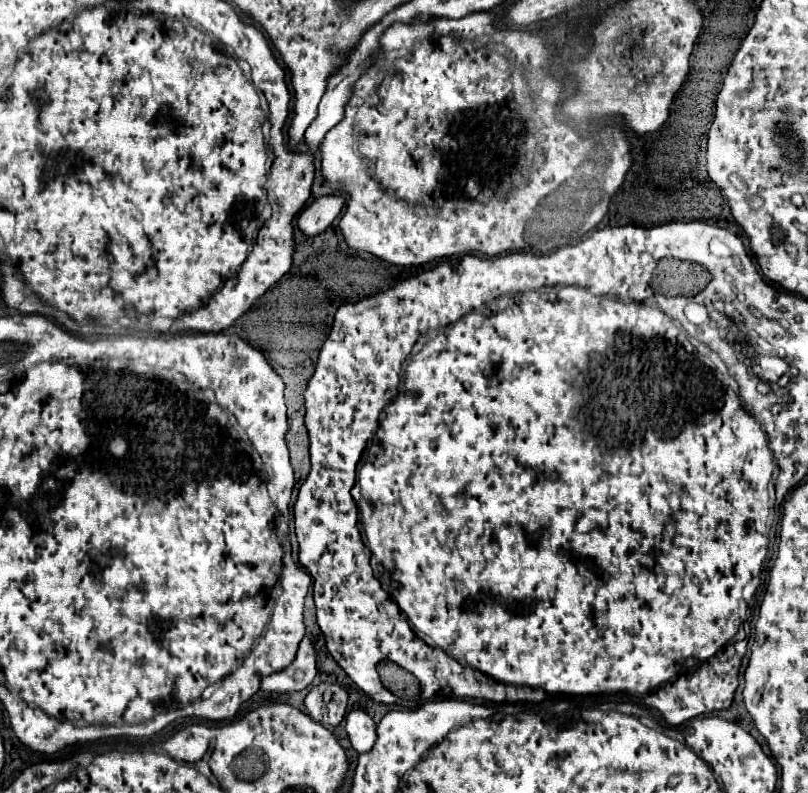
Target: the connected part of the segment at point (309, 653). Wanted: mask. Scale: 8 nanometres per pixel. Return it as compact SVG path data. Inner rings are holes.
M303 637L303 641L299 643L297 649L297 657L295 661L285 667L283 671L277 671L269 677L265 677L261 681L261 691L267 693L289 693L289 691L301 691L307 685L311 685L311 681L317 675L317 667L315 667L315 649L309 641L309 637Z

